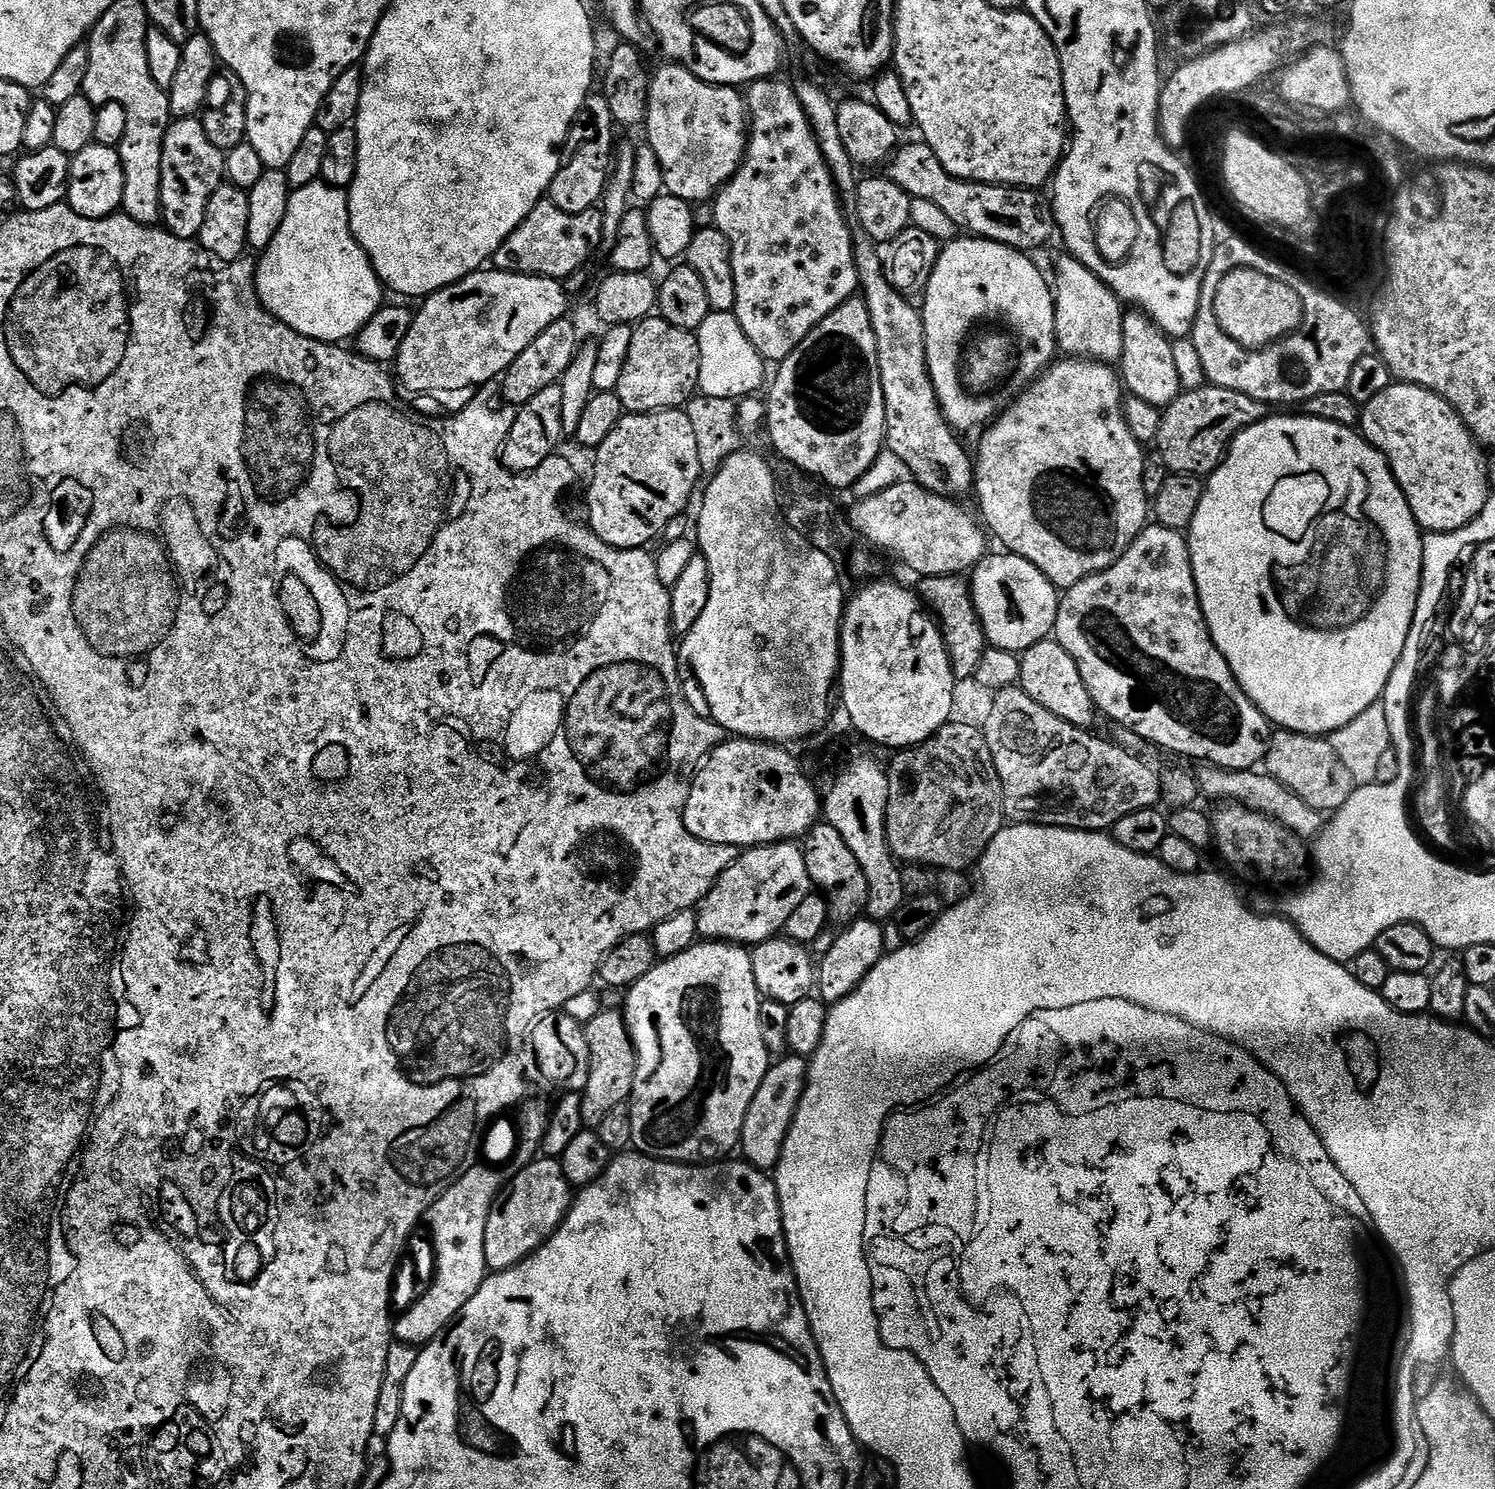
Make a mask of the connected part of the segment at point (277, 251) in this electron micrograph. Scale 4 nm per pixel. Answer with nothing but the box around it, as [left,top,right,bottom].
[256,182,386,344]

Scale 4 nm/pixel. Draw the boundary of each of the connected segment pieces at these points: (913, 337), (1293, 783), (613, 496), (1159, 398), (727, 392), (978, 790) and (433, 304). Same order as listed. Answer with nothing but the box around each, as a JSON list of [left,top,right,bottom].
[[852,227,974,498],[1263,730,1354,814],[587,410,701,548],[1118,310,1181,409],[695,311,764,401],[886,723,1006,874],[394,270,568,417]]

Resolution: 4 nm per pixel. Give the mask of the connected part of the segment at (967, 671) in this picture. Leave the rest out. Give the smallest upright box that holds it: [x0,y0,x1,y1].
[918,575,989,681]

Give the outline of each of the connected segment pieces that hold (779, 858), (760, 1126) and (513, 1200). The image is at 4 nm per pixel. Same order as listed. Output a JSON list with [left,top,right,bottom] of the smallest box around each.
[[696,842,814,946],[739,1054,809,1170],[486,1158,574,1272]]

